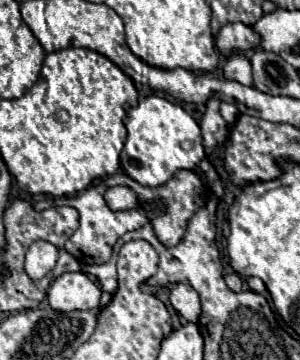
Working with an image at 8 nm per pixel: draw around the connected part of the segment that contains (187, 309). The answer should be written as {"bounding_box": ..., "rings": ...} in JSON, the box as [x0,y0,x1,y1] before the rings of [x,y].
{"bounding_box":[170,284,200,322],"rings":[[[176,284],[170,292],[170,304],[188,322],[198,322],[198,318],[200,318],[200,298],[198,298],[198,292],[192,286]]]}

